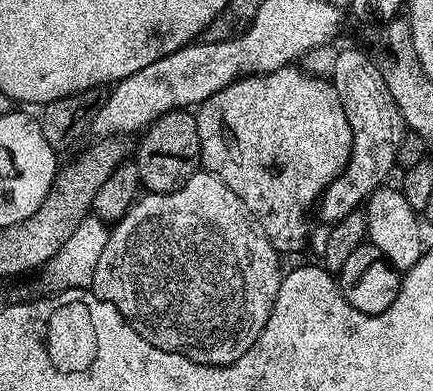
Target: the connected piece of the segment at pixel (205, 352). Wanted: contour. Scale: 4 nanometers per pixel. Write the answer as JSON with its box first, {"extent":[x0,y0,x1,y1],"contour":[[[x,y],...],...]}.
{"extent":[91,170,283,366],"contour":[[[198,170],[179,190],[142,195],[112,225],[91,288],[99,299],[110,300],[151,346],[183,354],[196,364],[223,366],[243,358],[267,326],[283,275],[280,259],[239,194],[212,172]]]}

